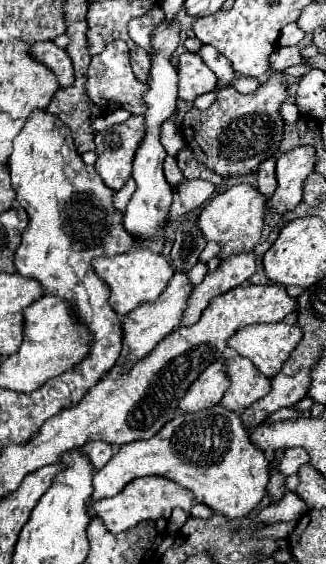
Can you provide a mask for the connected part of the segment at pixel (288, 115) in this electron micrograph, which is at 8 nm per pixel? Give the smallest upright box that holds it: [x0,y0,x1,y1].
[280,103,300,123]

